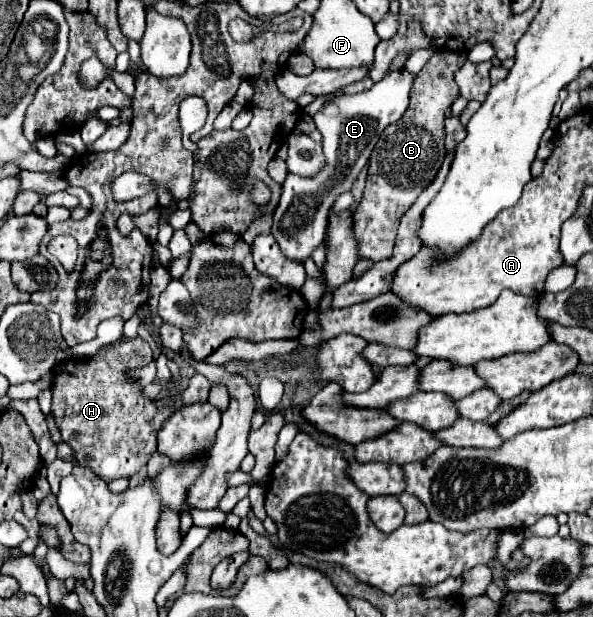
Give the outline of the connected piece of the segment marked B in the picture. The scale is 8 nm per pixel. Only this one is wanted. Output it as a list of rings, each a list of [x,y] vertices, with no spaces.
[[[437,51],[427,65],[421,69],[421,73],[417,75],[413,89],[411,89],[411,103],[409,109],[405,111],[405,117],[399,123],[389,125],[383,131],[383,137],[379,137],[371,159],[369,159],[369,175],[367,175],[367,185],[363,191],[363,197],[353,213],[353,231],[355,231],[355,239],[357,239],[357,249],[359,249],[359,259],[369,259],[373,263],[389,259],[393,253],[393,245],[395,245],[395,235],[397,235],[397,227],[401,217],[407,213],[407,209],[417,201],[417,197],[421,195],[421,191],[435,179],[435,173],[441,169],[443,161],[445,161],[445,127],[443,127],[443,119],[445,119],[445,109],[455,101],[455,97],[459,97],[459,87],[455,85],[455,71],[461,67],[467,60],[465,52],[453,51]]]

